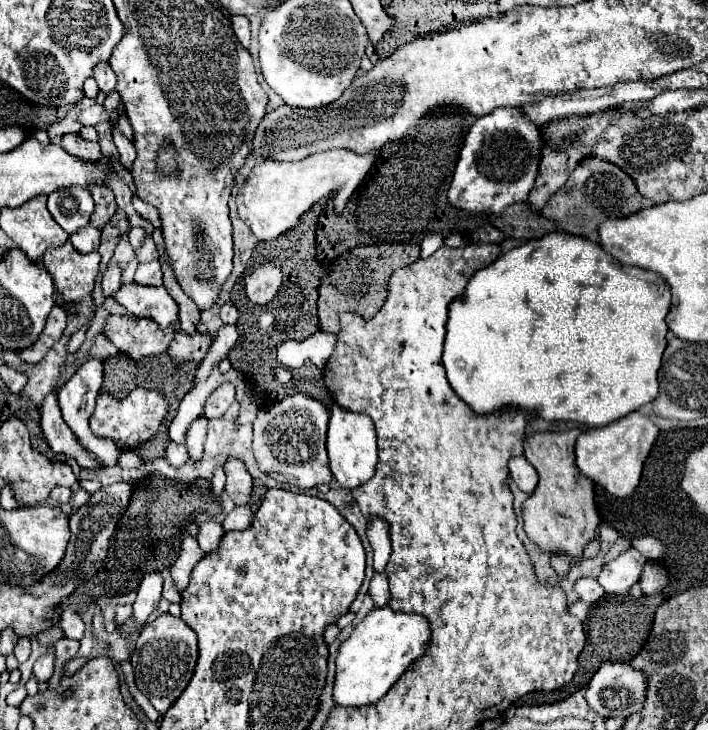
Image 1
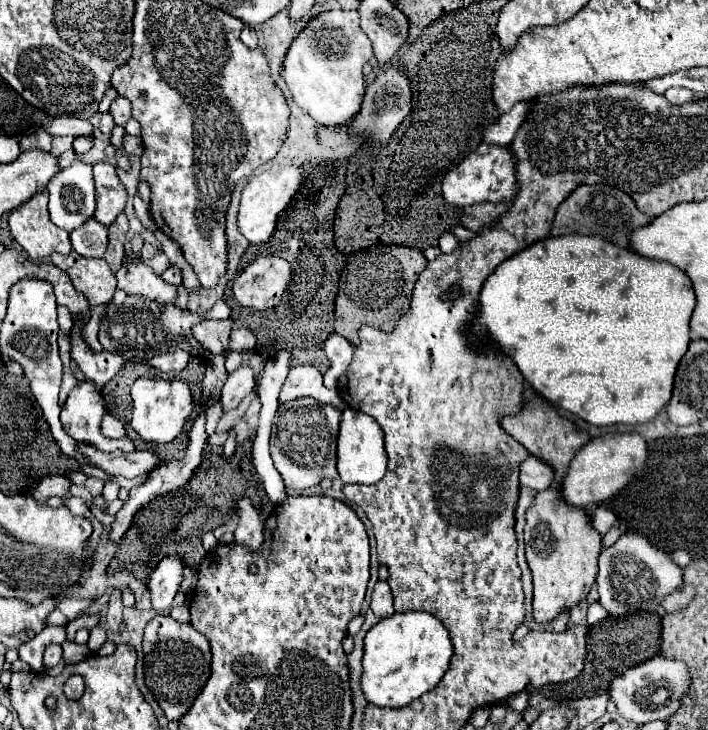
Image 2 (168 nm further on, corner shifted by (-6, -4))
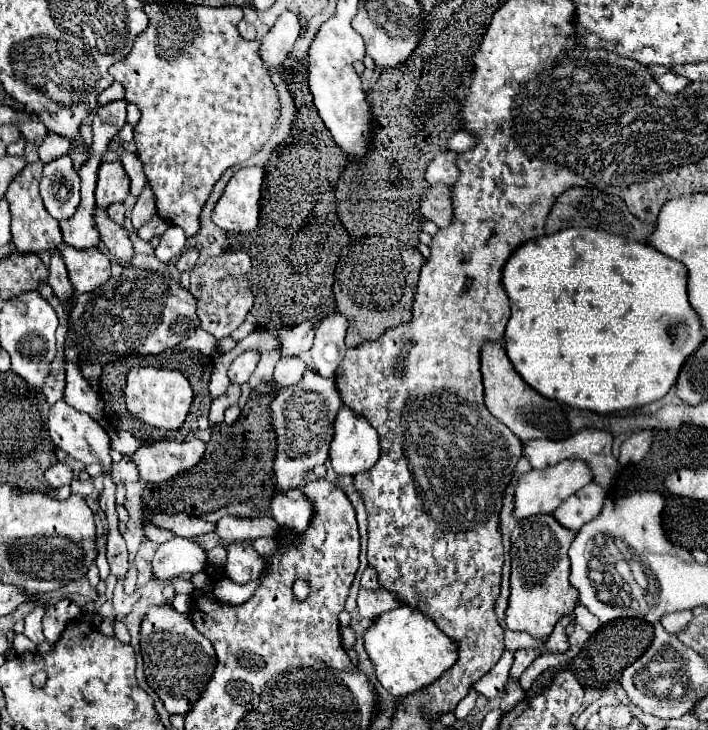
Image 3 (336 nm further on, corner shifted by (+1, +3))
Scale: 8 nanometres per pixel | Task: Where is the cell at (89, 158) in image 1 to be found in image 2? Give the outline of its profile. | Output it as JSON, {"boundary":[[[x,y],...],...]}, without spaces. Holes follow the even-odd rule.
{"boundary":[[[95,162],[93,178],[95,178],[95,192],[97,192],[95,220],[99,220],[103,226],[111,226],[125,208],[125,200],[127,200],[125,186],[117,176],[115,166],[109,162]]]}

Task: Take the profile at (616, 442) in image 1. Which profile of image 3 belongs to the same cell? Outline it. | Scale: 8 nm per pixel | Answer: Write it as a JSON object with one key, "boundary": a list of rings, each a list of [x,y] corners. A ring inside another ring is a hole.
{"boundary":[[[562,461],[552,467],[530,469],[518,479],[518,485],[514,489],[514,519],[522,521],[532,515],[552,513],[564,499],[574,495],[590,481],[592,481],[592,471],[588,471],[588,465],[584,465],[582,461]]]}

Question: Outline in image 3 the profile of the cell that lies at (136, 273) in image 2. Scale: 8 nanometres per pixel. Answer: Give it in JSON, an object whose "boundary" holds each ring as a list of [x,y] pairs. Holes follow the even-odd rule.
{"boundary":[[[100,207],[94,209],[94,223],[100,231],[100,241],[104,241],[106,249],[112,253],[112,257],[118,263],[124,263],[124,261],[132,259],[134,249],[132,249],[132,241],[130,241],[128,231],[124,229],[124,225],[114,223],[108,217],[106,209],[100,209]]]}

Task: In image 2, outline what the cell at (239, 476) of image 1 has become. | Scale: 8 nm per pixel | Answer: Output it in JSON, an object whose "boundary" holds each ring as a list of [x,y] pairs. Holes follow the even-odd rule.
{"boundary":[[[241,498],[237,502],[237,514],[239,514],[239,526],[235,530],[235,542],[255,550],[255,546],[263,542],[263,522],[259,518],[259,512],[253,500]]]}

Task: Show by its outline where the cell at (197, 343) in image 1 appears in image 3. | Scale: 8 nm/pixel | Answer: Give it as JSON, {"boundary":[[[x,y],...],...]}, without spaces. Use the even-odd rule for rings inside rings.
{"boundary":[[[226,251],[218,257],[210,257],[204,265],[198,265],[190,273],[190,291],[198,299],[200,327],[216,339],[228,337],[246,317],[254,305],[254,293],[248,281],[250,257],[244,251]]]}

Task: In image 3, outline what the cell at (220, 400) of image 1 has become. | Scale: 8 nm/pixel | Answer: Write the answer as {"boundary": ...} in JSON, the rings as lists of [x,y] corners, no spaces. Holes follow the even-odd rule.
{"boundary":[[[248,349],[248,351],[240,353],[240,355],[232,361],[232,365],[230,365],[230,373],[228,373],[230,381],[232,381],[232,383],[238,383],[238,385],[248,383],[248,379],[250,379],[250,375],[254,373],[258,361],[260,361],[260,351]]]}

